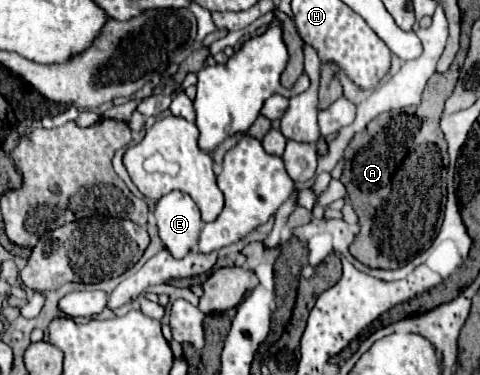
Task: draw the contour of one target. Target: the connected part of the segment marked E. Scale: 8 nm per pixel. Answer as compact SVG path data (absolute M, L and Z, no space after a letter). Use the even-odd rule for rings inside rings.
M176 190L168 192L156 202L154 216L158 236L172 256L184 258L198 244L204 222L200 220L198 206L188 194Z

